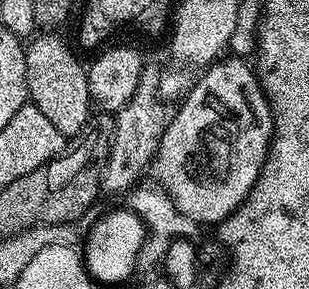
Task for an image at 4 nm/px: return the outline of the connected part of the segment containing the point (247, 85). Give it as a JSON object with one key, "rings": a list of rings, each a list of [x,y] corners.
{"rings":[[[220,57],[202,71],[178,103],[179,111],[170,115],[153,161],[158,185],[166,190],[179,211],[197,224],[221,223],[244,202],[263,171],[265,160],[271,153],[271,136],[275,133],[271,103],[267,101],[256,71],[252,67],[250,70],[239,58],[227,57]]]}

